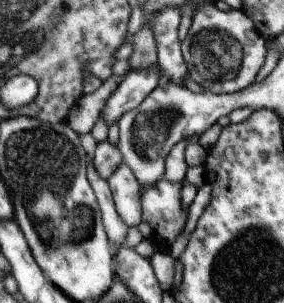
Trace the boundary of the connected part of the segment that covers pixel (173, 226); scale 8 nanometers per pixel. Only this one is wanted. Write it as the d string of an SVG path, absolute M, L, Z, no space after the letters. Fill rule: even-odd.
M165 178L156 181L154 185L142 185L140 187L141 219L148 223L148 227L150 227L148 240L156 245L158 251L164 252L164 249L168 249L184 227L187 211L182 209L182 203L180 203L182 187L181 183L170 183Z

